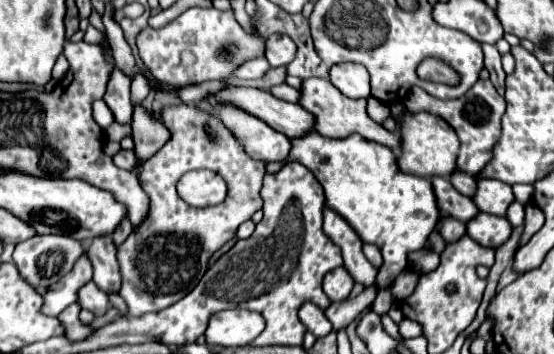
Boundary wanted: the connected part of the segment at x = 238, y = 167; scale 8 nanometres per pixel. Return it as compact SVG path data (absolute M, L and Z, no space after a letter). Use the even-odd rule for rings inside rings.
M186 103L166 105L160 113L162 123L166 123L170 131L170 141L144 163L138 175L140 185L150 197L148 219L144 219L142 227L136 227L136 231L128 235L116 253L122 275L122 287L118 293L134 317L150 311L162 311L186 297L202 279L214 251L222 249L236 235L236 229L262 209L260 187L262 177L266 175L266 163L252 159L244 151L244 145L218 117ZM206 125L216 129L220 137L218 143L208 139L204 131ZM194 167L220 169L220 175L228 185L228 197L224 203L196 209L178 197L178 179Z

